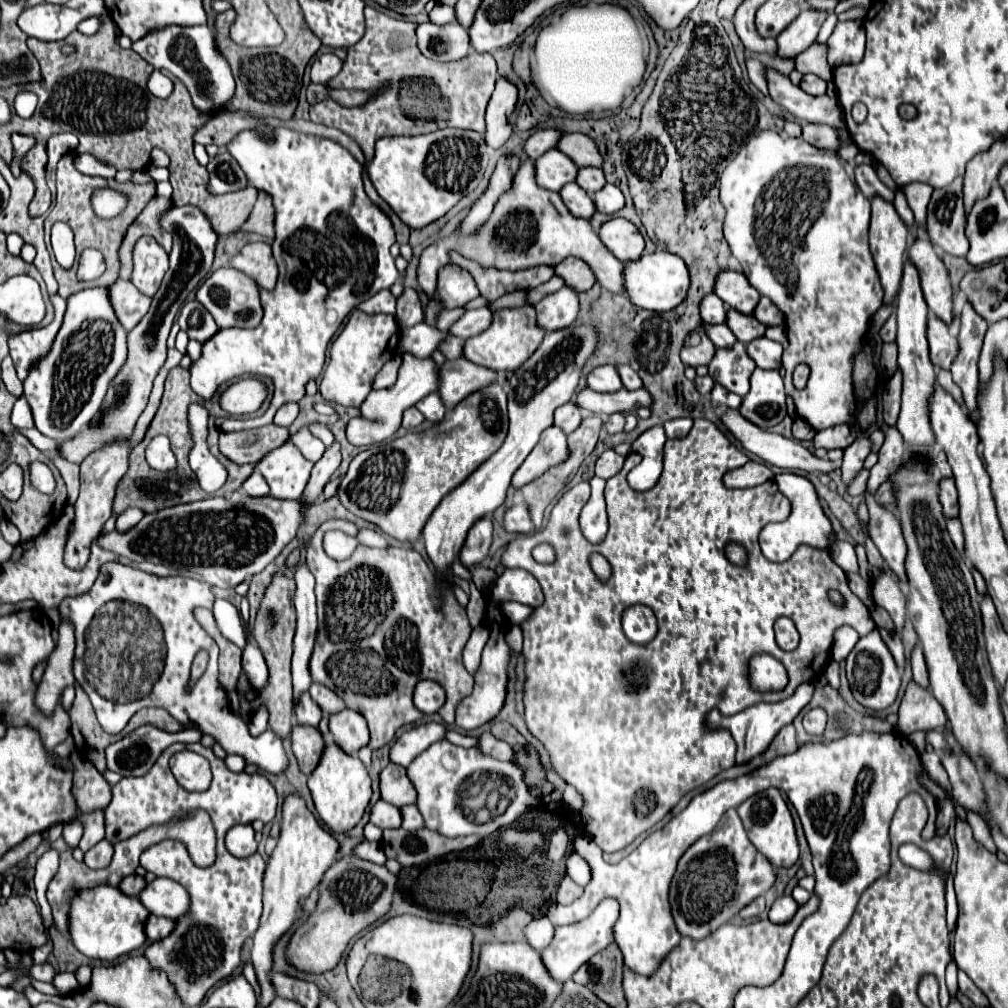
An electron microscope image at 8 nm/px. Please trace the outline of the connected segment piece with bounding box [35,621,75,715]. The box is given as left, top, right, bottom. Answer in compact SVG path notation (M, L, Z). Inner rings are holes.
M61 621L59 625L59 645L49 657L49 665L45 669L45 675L39 683L35 703L41 713L51 715L59 695L67 685L75 683L73 677L73 649L75 649L75 637L73 637L73 625L67 621Z

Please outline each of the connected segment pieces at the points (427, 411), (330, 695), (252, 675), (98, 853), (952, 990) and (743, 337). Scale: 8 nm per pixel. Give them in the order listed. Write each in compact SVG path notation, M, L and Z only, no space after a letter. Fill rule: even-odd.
M429 393L429 395L423 397L415 407L417 407L417 409L425 415L425 419L431 421L431 423L439 423L439 421L443 421L443 417L445 417L445 405L443 405L443 401L441 401L441 397L439 397L437 393Z
M313 683L313 685L311 685L309 695L311 695L311 699L321 707L321 711L327 713L327 715L333 715L333 713L345 709L343 699L339 699L331 689L327 689L327 687L319 685L319 683Z
M249 639L247 647L243 651L243 667L255 689L263 689L267 685L267 679L269 679L267 663L265 663L263 653L259 651L259 645L255 643L255 639Z
M105 839L85 853L85 865L91 869L103 869L111 863L111 859L113 859L113 845L107 843Z
M952 960L948 964L945 973L946 985L951 996L956 996L958 992L957 973L958 973L958 967L956 963Z
M731 309L727 313L727 325L731 327L731 331L735 333L735 337L743 345L751 343L751 339L759 339L759 335L765 335L765 329L767 329L753 315L743 315L743 313L735 311L735 309Z

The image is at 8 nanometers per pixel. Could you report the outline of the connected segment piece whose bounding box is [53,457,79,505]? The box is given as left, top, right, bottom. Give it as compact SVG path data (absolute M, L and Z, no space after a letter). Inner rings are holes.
M53 457L53 465L61 471L65 485L67 485L67 493L69 493L67 503L73 505L77 499L77 493L79 493L79 465L69 463L67 459L61 459L61 457Z

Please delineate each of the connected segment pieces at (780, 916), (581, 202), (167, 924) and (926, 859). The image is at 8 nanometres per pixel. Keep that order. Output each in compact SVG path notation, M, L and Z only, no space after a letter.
M777 897L769 909L769 921L783 925L789 923L795 913L797 913L797 903L793 901L793 897Z
M569 183L567 187L563 187L561 191L563 201L567 203L569 211L575 217L583 217L583 219L591 219L597 211L595 211L595 201L587 195L587 191L583 191L577 183Z
M151 915L147 919L147 925L145 925L145 933L151 941L159 941L159 939L165 939L171 931L175 931L175 921L173 919L167 919L167 917L155 917Z
M903 845L903 847L899 849L899 859L901 859L903 863L915 867L915 869L921 869L921 871L933 869L931 857L929 857L923 849L919 849L919 847L915 847L915 845Z

